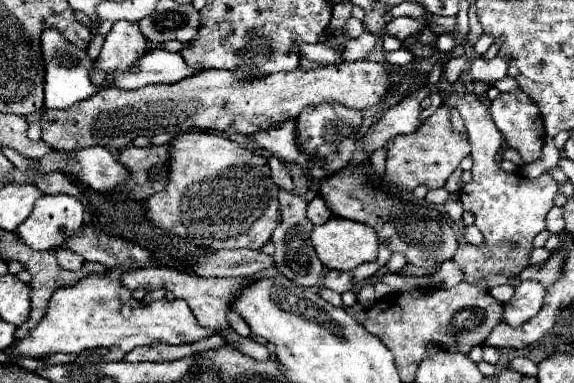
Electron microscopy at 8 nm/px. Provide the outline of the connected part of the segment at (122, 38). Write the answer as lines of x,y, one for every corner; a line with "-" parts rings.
118,21
112,25
110,33
104,39
100,57
90,71
90,79
96,87
106,87
114,71
130,71
136,67
138,59
144,57
150,49
148,39
140,33
138,23

